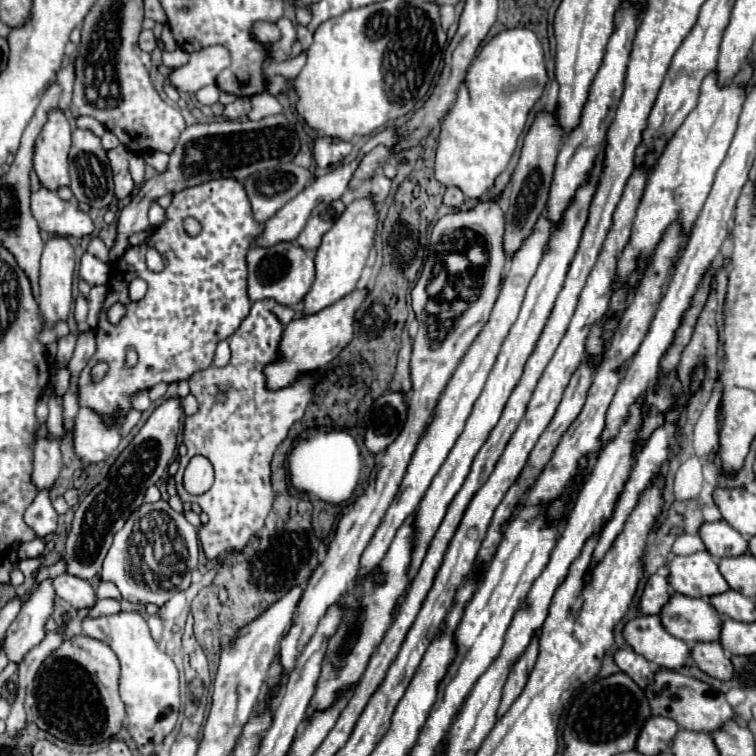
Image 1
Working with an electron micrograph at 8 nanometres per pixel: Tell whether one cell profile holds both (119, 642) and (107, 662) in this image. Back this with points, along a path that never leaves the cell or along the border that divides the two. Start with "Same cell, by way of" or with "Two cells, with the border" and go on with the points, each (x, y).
Two cells, with the border (85, 635), (103, 641), (103, 643), (106, 643), (113, 649), (118, 657), (120, 663), (118, 688), (126, 709), (125, 726)

